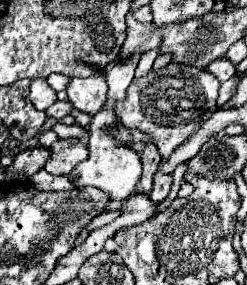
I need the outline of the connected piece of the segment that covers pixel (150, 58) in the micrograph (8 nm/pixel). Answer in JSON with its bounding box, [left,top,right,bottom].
[136,49,160,75]

